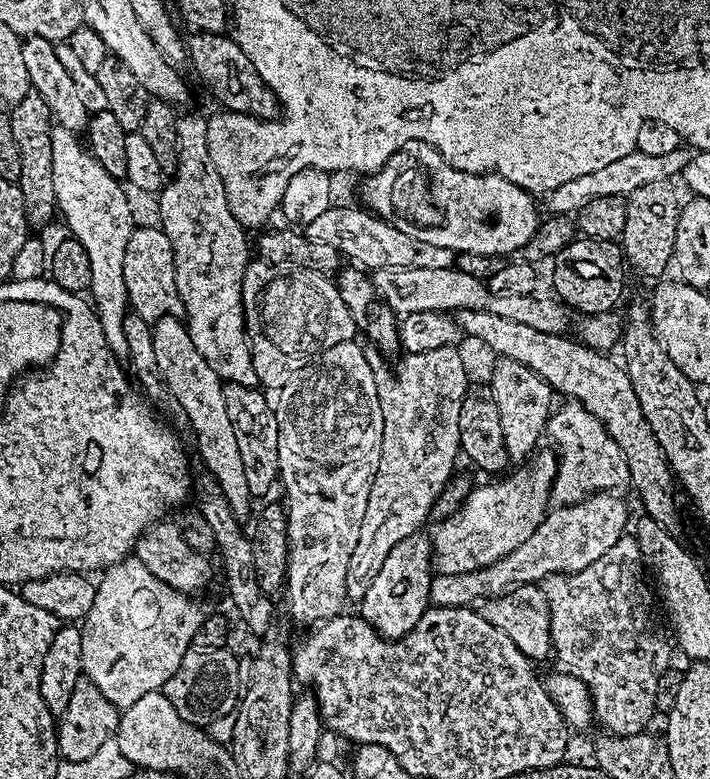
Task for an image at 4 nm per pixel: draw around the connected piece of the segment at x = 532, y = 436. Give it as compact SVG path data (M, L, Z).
M503 358L496 361L490 385L502 420L502 438L505 440L509 461L527 461L530 454L537 451L540 435L541 438L545 435L548 418L554 411L552 388L542 377L534 374L530 366L522 366L522 362Z

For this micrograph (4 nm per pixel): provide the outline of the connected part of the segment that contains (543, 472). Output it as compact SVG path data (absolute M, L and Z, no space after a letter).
M542 448L529 459L524 466L527 468L504 480L473 487L455 515L443 517L436 533L431 533L435 571L442 575L454 575L481 570L505 558L506 554L526 542L550 511L558 459L555 451Z

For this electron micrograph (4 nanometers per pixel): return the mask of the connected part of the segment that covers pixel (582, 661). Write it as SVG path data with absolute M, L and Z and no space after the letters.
M598 561L581 572L550 575L542 581L550 606L553 657L560 663L557 664L559 671L578 678L588 687L595 723L600 723L605 733L614 736L638 734L649 727L652 716L657 715L654 689L658 687L658 678L662 678L668 668L672 651L669 633L666 628L664 633L656 612L658 600L654 590L646 590L646 586L642 590L630 588L626 582L630 580L622 578L622 572L616 572L612 565L604 567L604 572L600 568L598 574Z

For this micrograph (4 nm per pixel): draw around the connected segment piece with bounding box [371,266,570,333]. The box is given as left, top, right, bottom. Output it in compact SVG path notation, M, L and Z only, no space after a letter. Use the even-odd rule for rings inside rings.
M402 266L378 268L371 273L376 295L393 312L401 317L410 315L413 310L421 312L446 312L455 314L460 308L482 310L502 314L502 318L511 318L514 322L523 322L525 326L534 326L534 330L563 333L568 324L569 309L559 299L539 300L539 295L504 296L492 295L487 283L481 281L472 272L463 272L460 266L442 270L414 270Z

